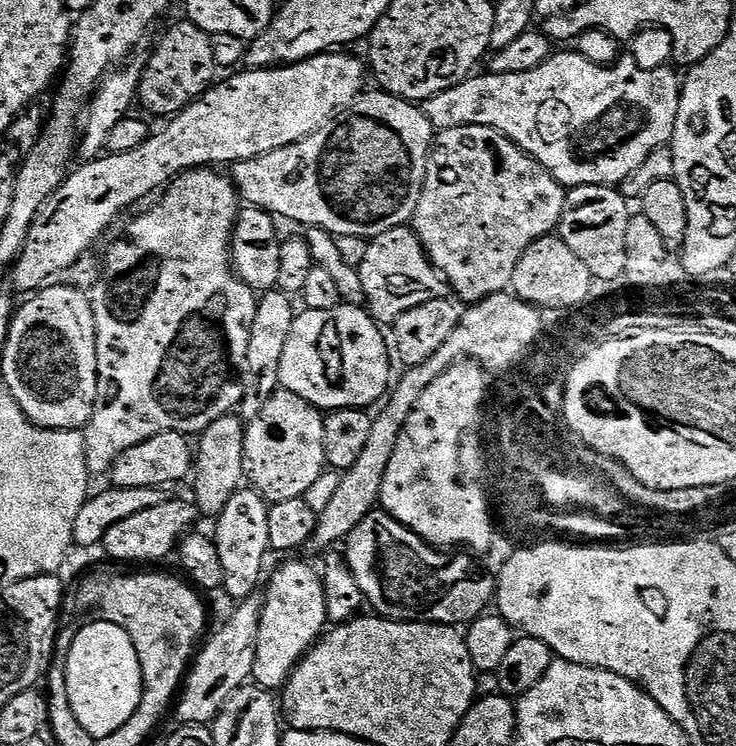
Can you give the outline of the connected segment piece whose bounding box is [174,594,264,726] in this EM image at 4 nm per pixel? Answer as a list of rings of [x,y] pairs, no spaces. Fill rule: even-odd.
[[[263,595],[247,596],[235,607],[232,617],[212,637],[207,637],[208,645],[206,640],[191,661],[190,671],[174,704],[174,712],[176,708],[176,716],[181,725],[211,725],[217,714],[226,706],[228,699],[249,683],[258,650],[260,615],[264,609]]]

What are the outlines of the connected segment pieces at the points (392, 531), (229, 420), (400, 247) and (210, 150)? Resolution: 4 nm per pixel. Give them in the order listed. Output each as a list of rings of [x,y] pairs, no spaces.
[[[373,510],[366,518],[366,524],[368,528],[358,529],[349,538],[346,559],[354,574],[354,582],[358,582],[358,590],[362,590],[367,607],[375,615],[383,616],[385,620],[400,620],[403,624],[467,626],[489,611],[488,603],[493,603],[498,584],[493,577],[491,580],[476,569],[471,555],[456,554],[464,556],[447,560],[444,557],[447,555],[441,549],[433,548],[418,534],[414,534],[414,530],[402,526],[402,522],[383,510]]]
[[[236,414],[216,419],[199,435],[196,444],[192,483],[194,482],[194,503],[201,517],[217,519],[226,503],[236,491],[239,491],[246,478],[244,470],[245,423]]]
[[[408,226],[386,230],[386,234],[371,237],[358,271],[366,307],[372,319],[384,326],[391,325],[399,316],[406,314],[406,310],[414,310],[414,306],[422,306],[442,296],[442,277],[424,253],[415,231]]]
[[[333,50],[331,52],[323,52],[320,56],[311,56],[309,60],[303,60],[297,64],[286,64],[279,68],[253,68],[251,70],[240,70],[232,76],[229,80],[221,79],[219,83],[208,89],[199,100],[189,104],[187,108],[183,108],[182,111],[177,112],[175,116],[171,117],[167,121],[168,124],[160,133],[149,135],[148,140],[138,146],[138,150],[126,150],[126,154],[104,154],[95,160],[89,160],[81,163],[81,168],[73,167],[68,172],[67,176],[61,183],[60,188],[52,199],[50,199],[41,213],[38,214],[36,221],[34,221],[32,228],[29,231],[28,240],[25,243],[24,249],[20,252],[18,259],[13,263],[12,268],[12,282],[20,290],[24,292],[36,292],[39,291],[52,276],[72,267],[78,260],[82,259],[88,252],[88,247],[127,210],[131,204],[136,204],[139,200],[147,198],[151,192],[159,193],[161,189],[165,187],[169,182],[176,179],[178,176],[184,175],[185,172],[191,172],[193,170],[204,170],[209,166],[216,166],[212,164],[225,164],[225,166],[231,166],[236,164],[239,160],[253,160],[258,158],[262,154],[270,154],[274,150],[282,150],[286,146],[290,146],[294,142],[298,142],[302,138],[306,138],[310,134],[314,134],[325,124],[340,115],[345,108],[349,108],[355,100],[359,100],[362,93],[365,91],[366,85],[364,85],[364,72],[366,76],[366,64],[363,59],[360,60],[356,56],[343,56],[343,51]]]

